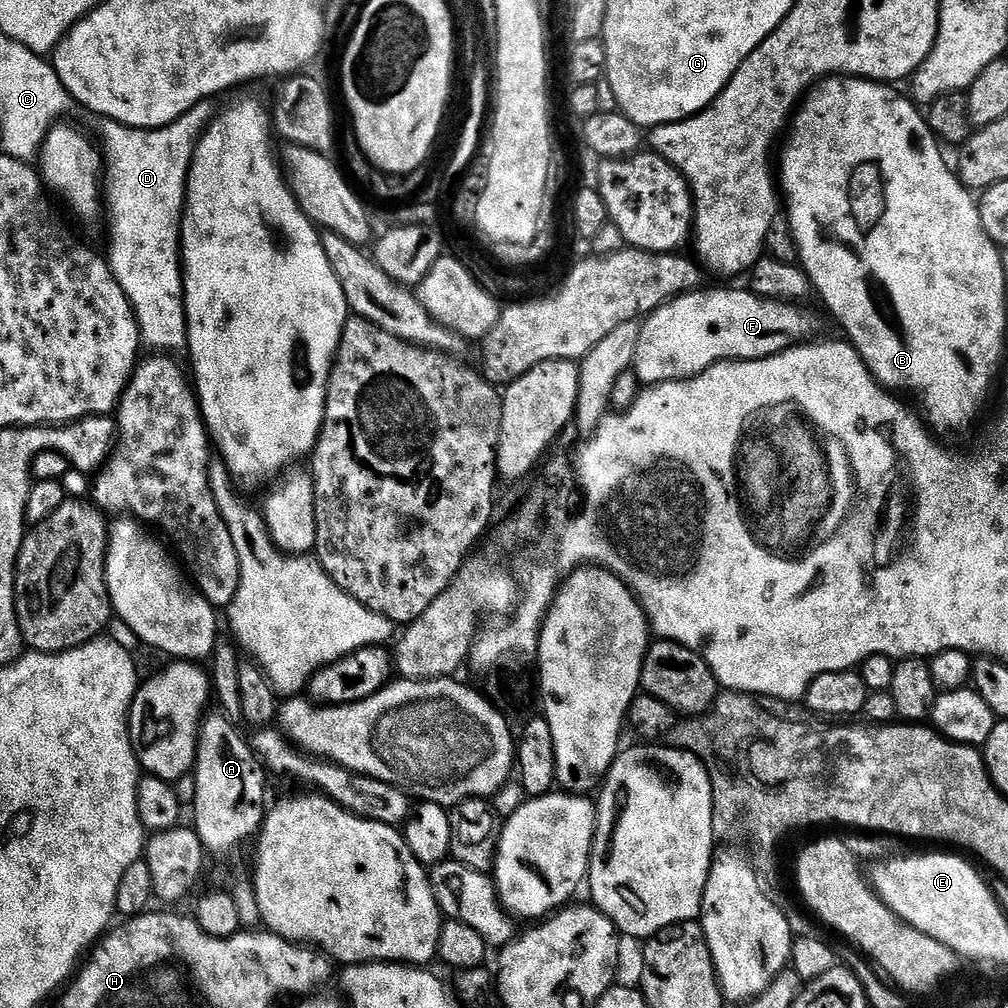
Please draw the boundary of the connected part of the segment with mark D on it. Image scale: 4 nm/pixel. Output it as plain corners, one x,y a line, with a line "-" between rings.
201,102
193,104
188,111
177,116
171,124
166,124
162,128
127,128
125,124
121,128
112,128
112,136
108,136
108,149
103,152
106,163
102,168
102,204
106,209
106,220
108,216
108,252
106,259
112,268
114,278
118,286
126,294
130,302
132,312
136,316
136,325
140,327
140,338
145,345
152,348
161,348
164,352
176,352
188,347
188,316
184,313
184,274
182,271
182,261
180,258
180,221
184,211
184,193
188,186
188,167
192,165
192,153
209,122
213,119
211,103

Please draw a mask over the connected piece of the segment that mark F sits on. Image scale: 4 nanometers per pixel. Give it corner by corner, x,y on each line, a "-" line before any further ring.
716,288
713,292
704,292
705,290
697,290
695,292
686,292
679,296
673,296
672,299
661,305
655,312
647,317
648,321
643,321
640,329
640,337
636,346
636,358
634,361
634,372
640,375
641,385
651,386
666,380
685,380
688,377
696,376
700,372
704,372
712,364
716,364
724,360
756,360
765,356
772,356
778,352
783,352
793,342
803,341
805,338
812,338
816,332
816,316
812,312
807,312
804,308
799,308
799,303
785,302
779,298
769,298
766,296
758,296
751,290
739,292
736,288

